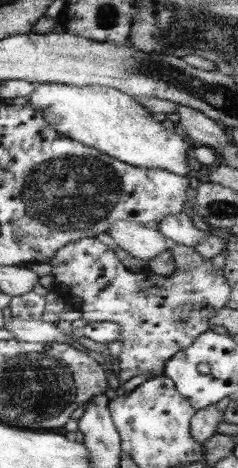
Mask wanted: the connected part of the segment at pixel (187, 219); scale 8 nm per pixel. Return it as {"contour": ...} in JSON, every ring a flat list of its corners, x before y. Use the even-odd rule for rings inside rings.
{"contour":[[178,213,164,217,164,219,156,225,156,229,177,244,182,244,192,249,194,249,198,243,202,243,202,240,208,235,214,234,213,229,208,230,208,232,204,232,204,230,200,231,194,226,191,215,186,213]]}

